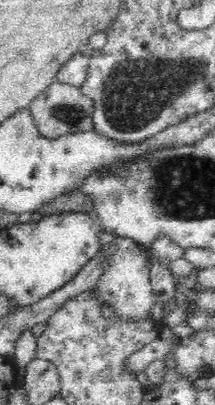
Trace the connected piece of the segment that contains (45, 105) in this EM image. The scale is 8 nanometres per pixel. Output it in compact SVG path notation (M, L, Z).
M56 81L45 92L37 96L29 107L32 119L37 123L41 133L47 137L93 129L95 126L95 119L93 119L95 100L85 95L77 85Z

